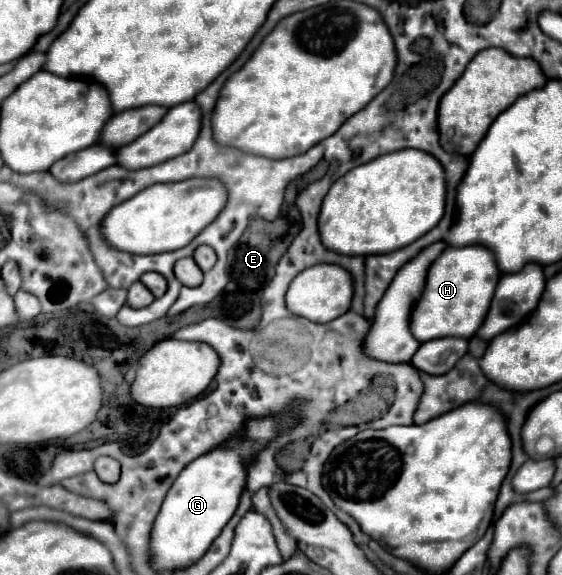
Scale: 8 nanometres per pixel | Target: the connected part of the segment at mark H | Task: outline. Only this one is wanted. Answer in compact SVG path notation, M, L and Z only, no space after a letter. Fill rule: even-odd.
M483 246L445 248L441 256L429 266L423 292L411 308L409 330L413 338L421 344L441 336L471 338L481 326L499 282L499 270L495 266L493 254Z

